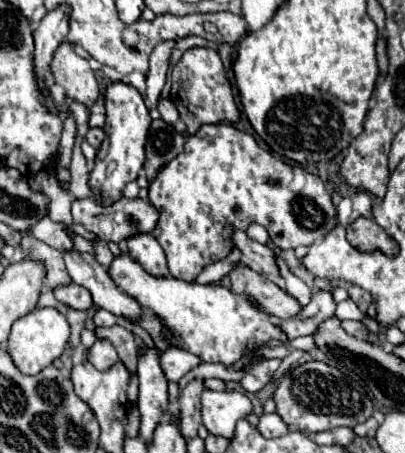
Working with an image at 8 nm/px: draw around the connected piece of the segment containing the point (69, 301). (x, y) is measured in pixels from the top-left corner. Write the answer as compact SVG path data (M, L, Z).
M78 284L60 286L60 288L54 290L54 296L56 296L62 304L66 304L66 306L70 306L70 308L74 308L74 310L88 310L88 308L94 304L90 292L88 292L84 286L78 286Z

